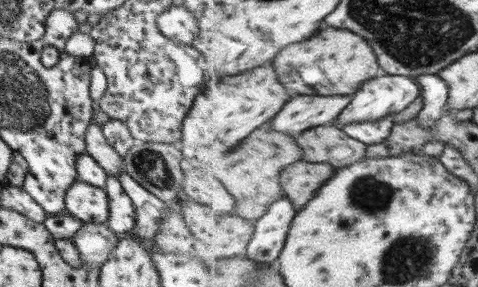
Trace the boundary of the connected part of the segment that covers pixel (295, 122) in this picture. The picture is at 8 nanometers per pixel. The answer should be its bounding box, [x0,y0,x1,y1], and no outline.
[272,96,352,134]

